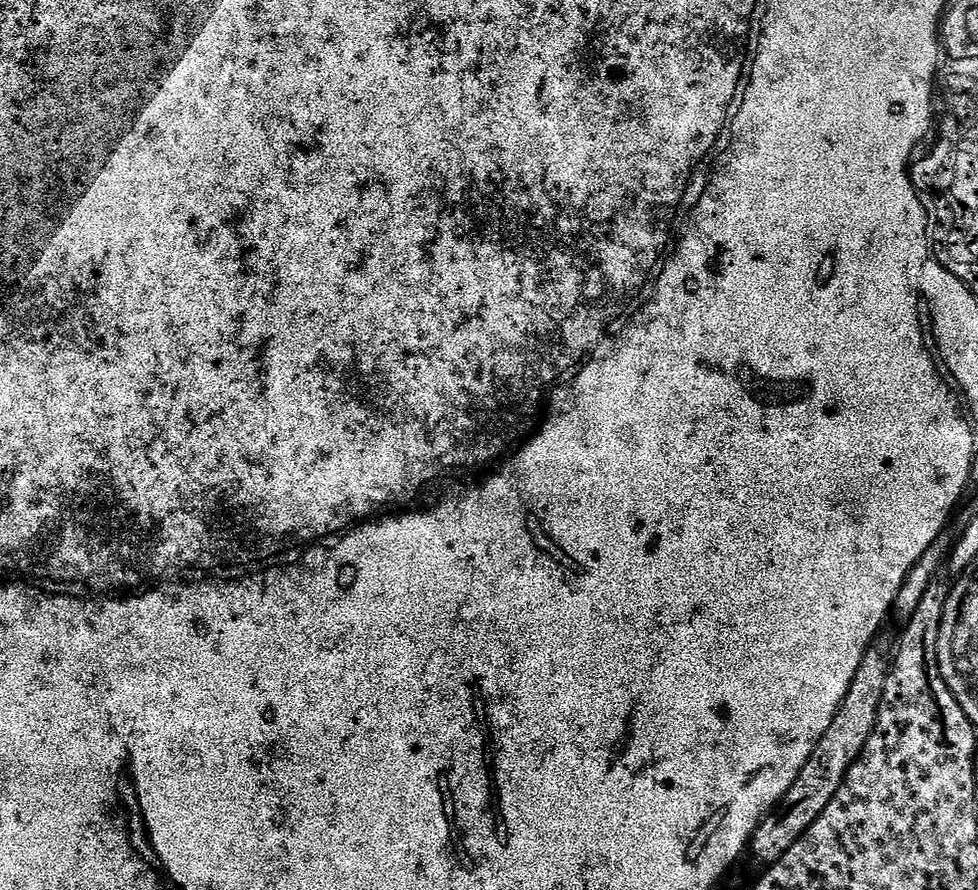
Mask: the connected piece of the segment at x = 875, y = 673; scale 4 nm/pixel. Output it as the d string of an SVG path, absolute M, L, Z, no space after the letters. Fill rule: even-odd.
M869 650L862 658L850 682L850 690L838 706L834 714L834 722L830 722L830 730L822 734L806 766L802 766L794 786L790 786L784 799L761 820L760 825L754 830L750 841L750 856L752 852L753 858L761 860L764 866L771 866L780 860L786 854L786 850L794 846L796 839L818 819L822 810L826 810L830 798L838 794L846 774L852 769L852 763L862 754L870 734L874 734L889 667L889 657L884 657L876 650Z

